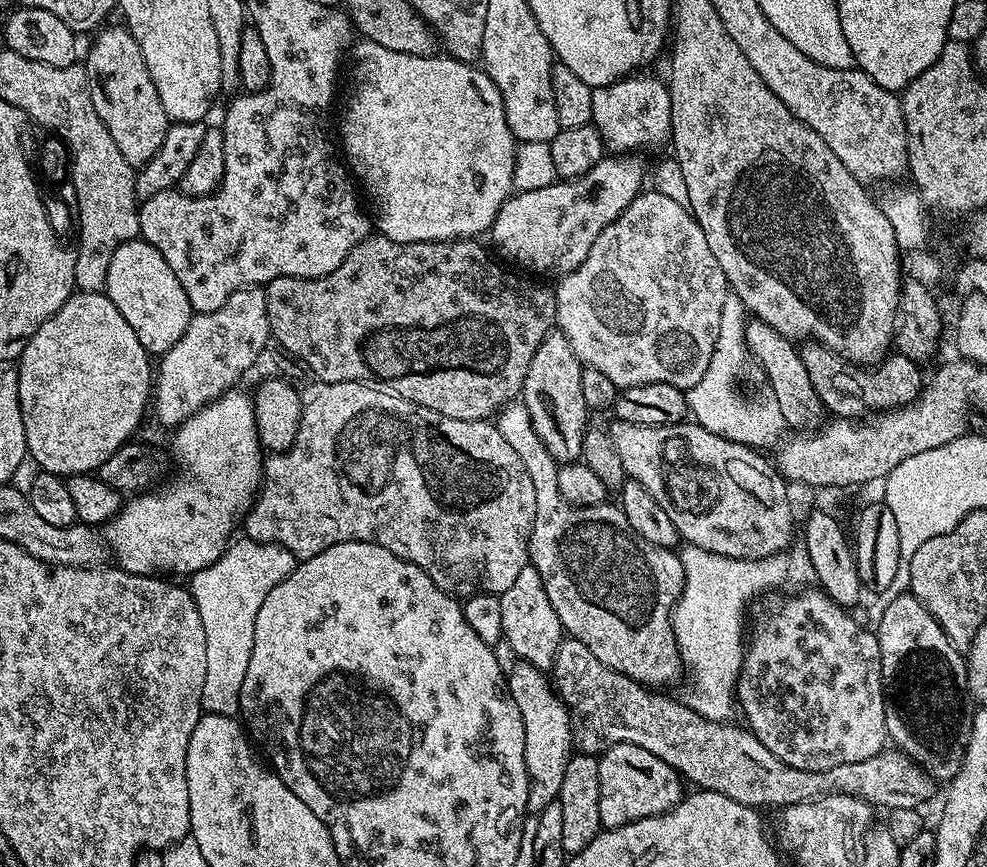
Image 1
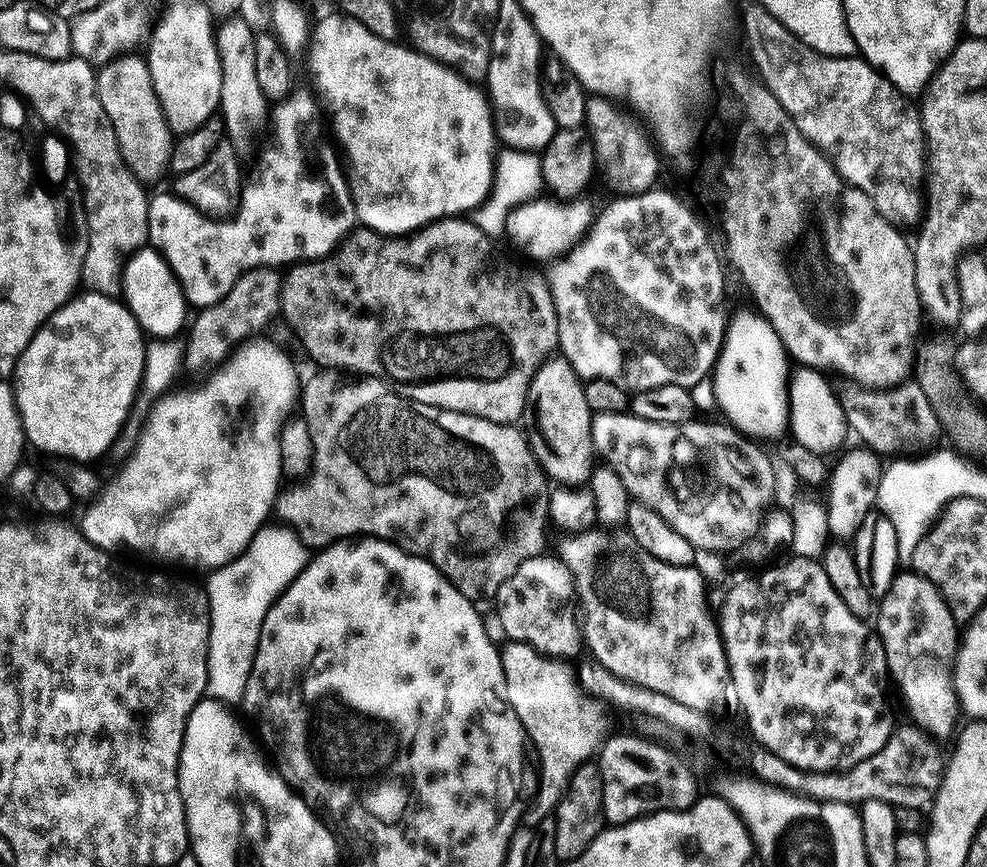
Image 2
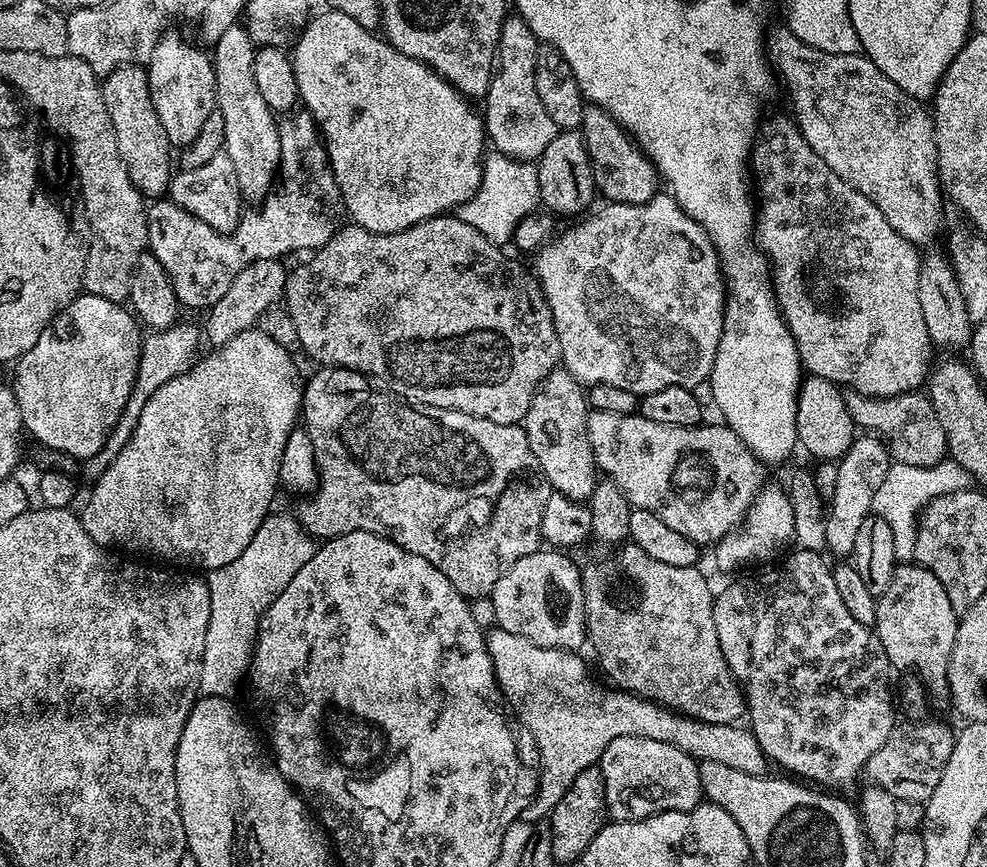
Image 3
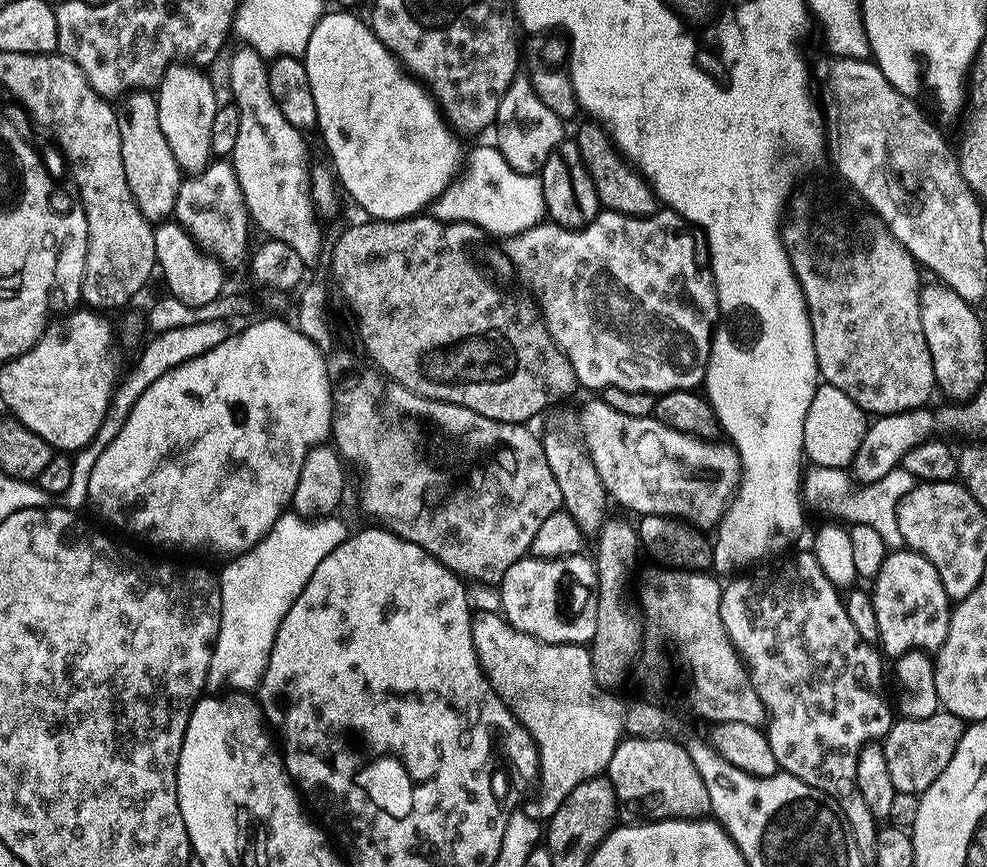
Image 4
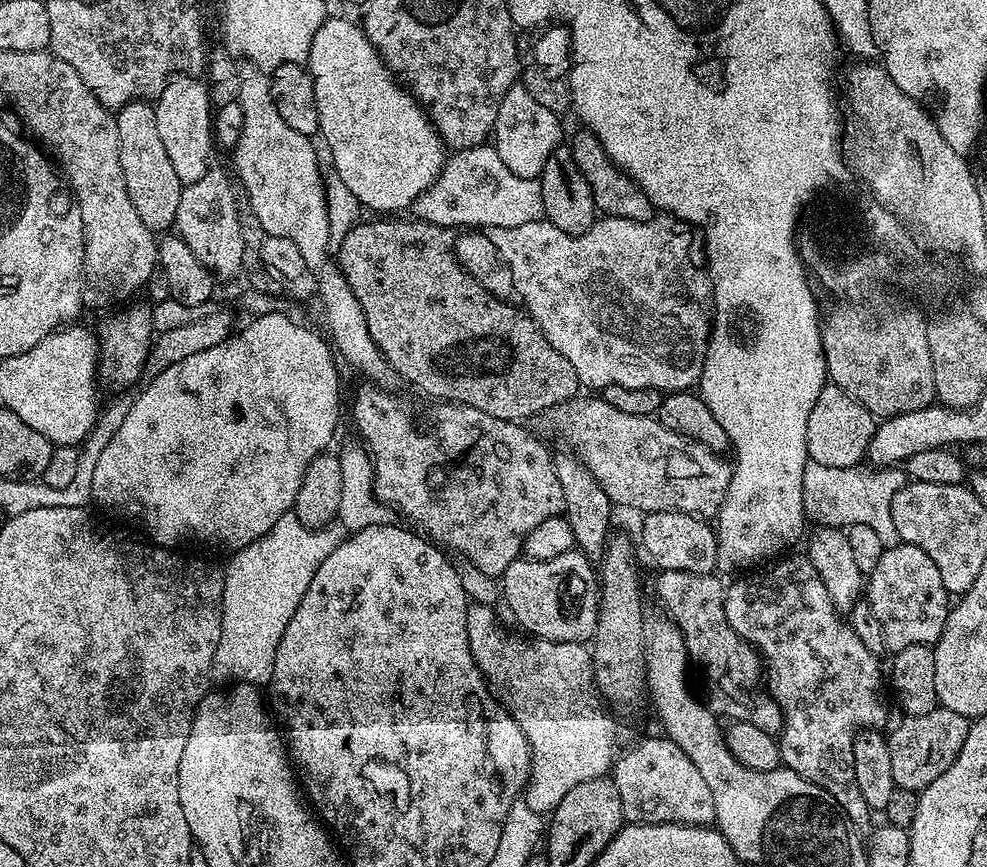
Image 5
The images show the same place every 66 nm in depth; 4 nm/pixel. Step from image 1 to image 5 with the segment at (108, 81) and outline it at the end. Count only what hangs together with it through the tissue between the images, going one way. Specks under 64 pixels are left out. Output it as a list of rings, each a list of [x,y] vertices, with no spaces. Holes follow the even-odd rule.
[[[132,100],[119,108],[115,118],[120,135],[120,165],[122,178],[126,178],[126,194],[130,194],[130,202],[134,202],[138,218],[146,222],[152,233],[167,233],[176,222],[182,185],[178,174],[174,174],[170,157],[166,155],[166,145],[158,135],[156,109],[143,100]]]

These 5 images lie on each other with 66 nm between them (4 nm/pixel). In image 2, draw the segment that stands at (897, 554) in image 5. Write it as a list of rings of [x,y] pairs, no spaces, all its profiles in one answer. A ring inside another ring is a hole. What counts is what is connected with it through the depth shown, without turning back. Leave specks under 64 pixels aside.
[[[900,570],[890,582],[890,590],[879,597],[875,618],[875,635],[884,643],[891,679],[895,687],[896,684],[900,687],[900,692],[912,711],[911,723],[929,737],[937,736],[940,740],[946,739],[948,735],[951,737],[958,728],[956,719],[960,716],[960,704],[956,701],[956,687],[952,685],[952,665],[958,647],[958,624],[950,614],[948,604],[929,580],[922,578],[917,572]]]

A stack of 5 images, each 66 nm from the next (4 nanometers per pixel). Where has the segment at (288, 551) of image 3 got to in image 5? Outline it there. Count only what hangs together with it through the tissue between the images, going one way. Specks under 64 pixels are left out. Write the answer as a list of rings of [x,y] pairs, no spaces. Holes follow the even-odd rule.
[[[289,514],[278,518],[278,522],[274,522],[274,526],[262,538],[258,538],[253,544],[247,544],[245,548],[239,549],[233,555],[236,557],[233,558],[232,565],[226,568],[226,575],[224,577],[224,625],[222,626],[222,634],[220,635],[220,645],[216,648],[216,657],[212,663],[212,676],[215,679],[228,680],[224,682],[247,682],[256,686],[261,683],[259,680],[267,681],[271,677],[274,658],[278,650],[278,642],[282,638],[282,634],[286,630],[286,626],[290,622],[294,610],[298,610],[298,602],[302,602],[302,594],[306,594],[306,586],[310,586],[310,578],[314,578],[318,566],[322,566],[324,559],[340,545],[341,540],[345,539],[345,536],[346,532],[340,526],[329,526],[327,528],[313,530],[303,520],[297,518],[296,515]]]

